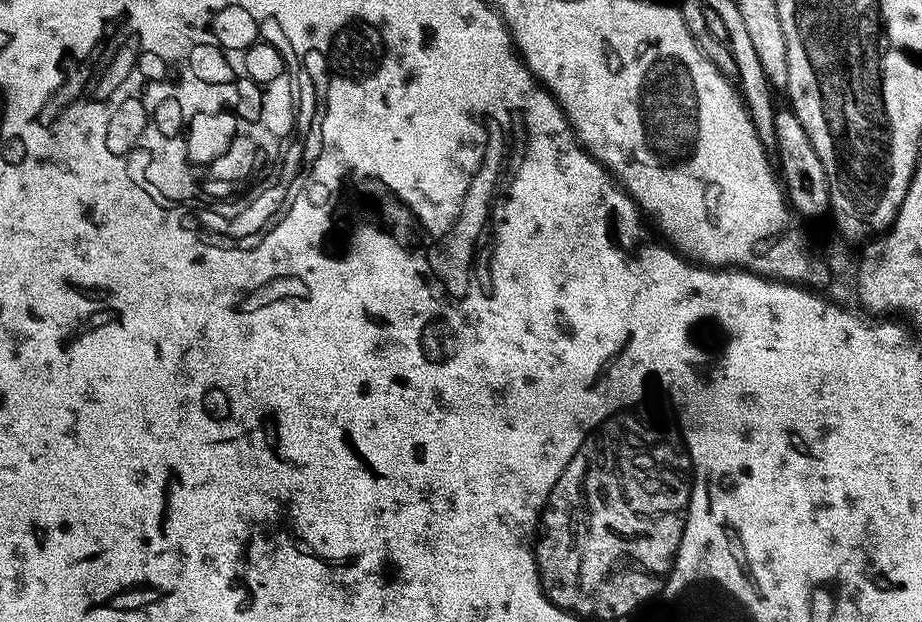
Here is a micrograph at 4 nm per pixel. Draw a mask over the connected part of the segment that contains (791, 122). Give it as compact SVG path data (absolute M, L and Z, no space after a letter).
M790 108L777 109L775 114L776 162L785 196L792 210L801 218L820 218L826 216L831 209L829 202L829 183L822 160L814 150L805 127L798 120L796 113Z

